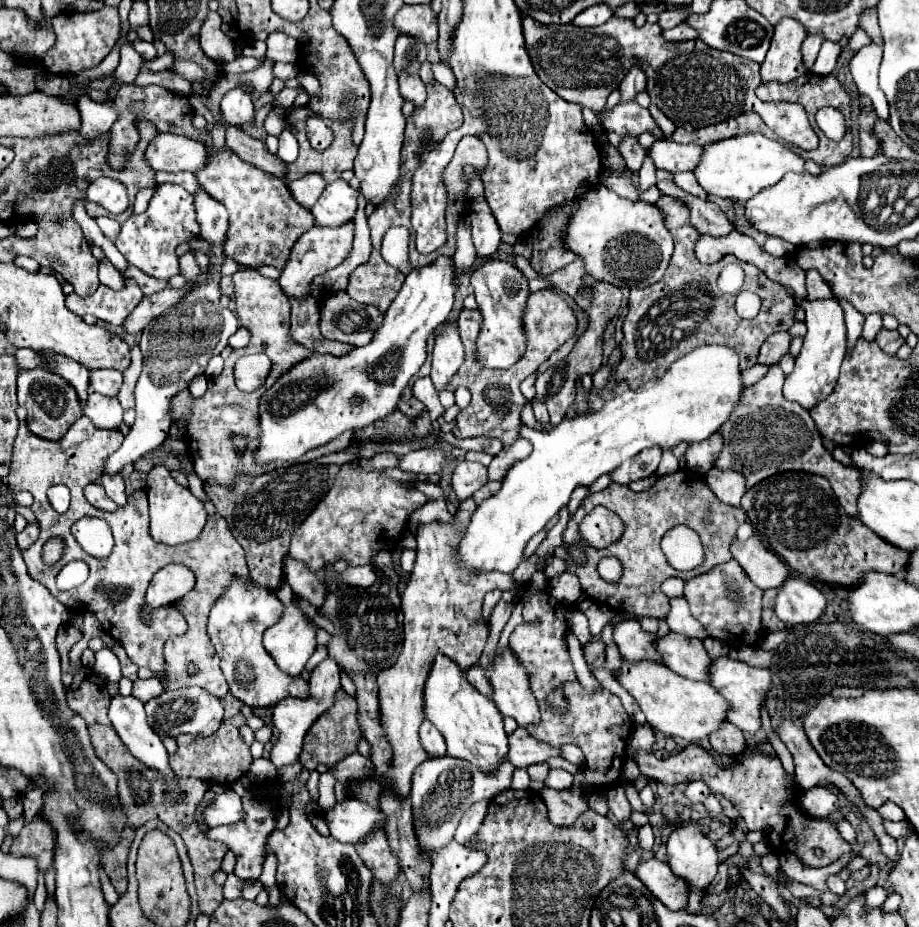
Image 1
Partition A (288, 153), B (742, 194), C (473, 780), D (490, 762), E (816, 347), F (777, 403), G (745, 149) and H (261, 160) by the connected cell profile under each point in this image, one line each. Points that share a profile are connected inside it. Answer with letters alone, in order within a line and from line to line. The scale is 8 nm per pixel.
A
B G
C
D
E
F
H

